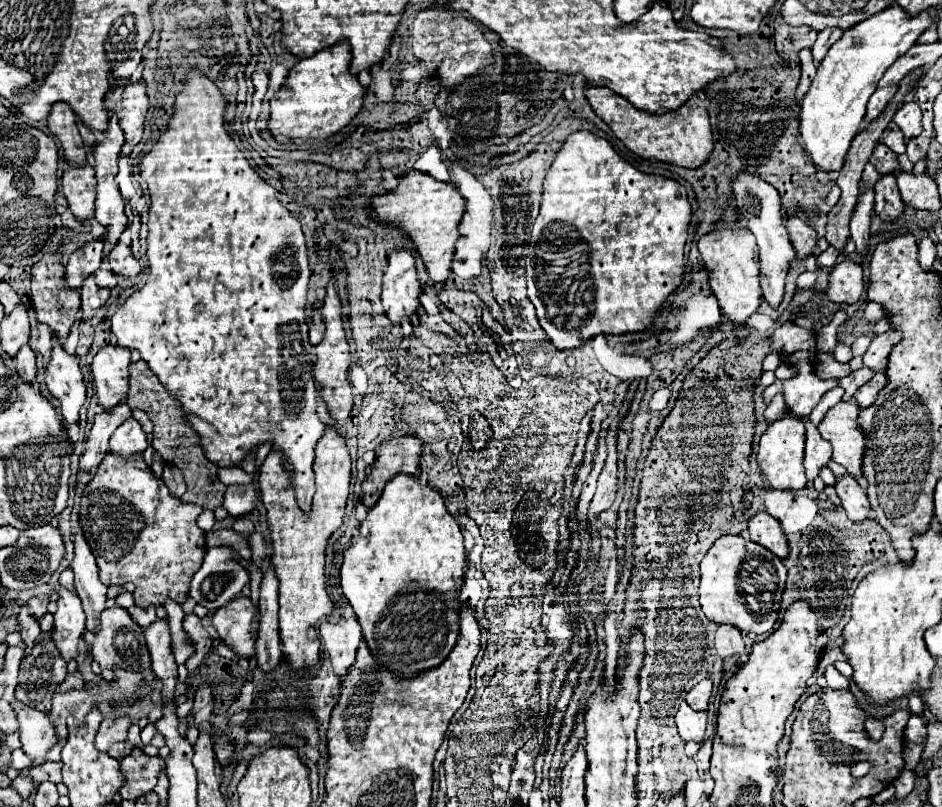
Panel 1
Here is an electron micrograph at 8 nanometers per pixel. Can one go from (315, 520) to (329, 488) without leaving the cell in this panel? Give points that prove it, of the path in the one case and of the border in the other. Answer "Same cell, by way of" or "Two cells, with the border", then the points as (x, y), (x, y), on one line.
Same cell, by way of (331, 506)

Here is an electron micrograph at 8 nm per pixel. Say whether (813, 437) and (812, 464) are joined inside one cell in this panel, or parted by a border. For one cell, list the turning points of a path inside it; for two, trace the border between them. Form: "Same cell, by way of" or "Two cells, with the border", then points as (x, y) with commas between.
Same cell, by way of (811, 461)

